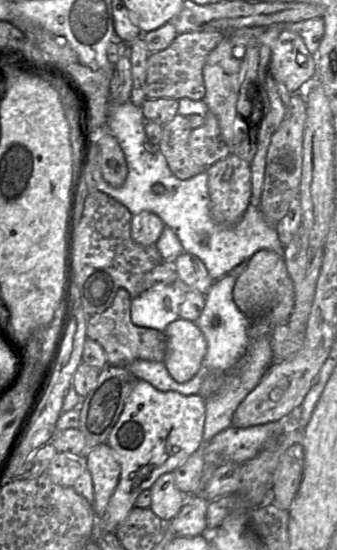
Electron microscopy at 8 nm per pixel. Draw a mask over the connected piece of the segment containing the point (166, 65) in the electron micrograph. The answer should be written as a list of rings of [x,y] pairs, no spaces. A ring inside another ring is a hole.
[[[188,31],[178,34],[167,48],[150,53],[147,60],[146,97],[204,99],[203,68],[209,54],[225,35],[222,31]]]

